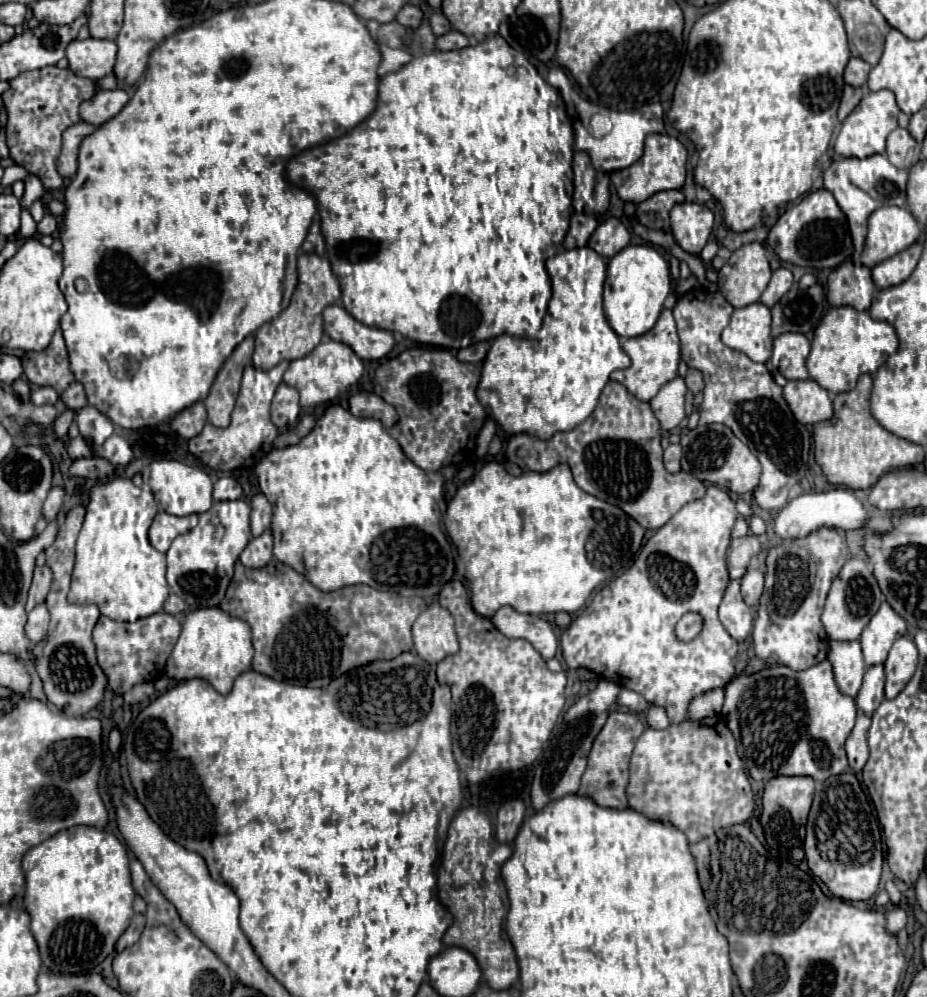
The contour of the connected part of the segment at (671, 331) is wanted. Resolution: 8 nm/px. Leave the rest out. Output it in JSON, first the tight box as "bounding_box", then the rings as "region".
{"bounding_box":[611,310,681,402],"region":[[[663,310],[657,324],[647,334],[625,340],[623,350],[631,358],[631,366],[625,370],[615,370],[611,374],[611,378],[621,382],[635,398],[645,400],[645,402],[651,400],[661,390],[661,386],[665,386],[667,382],[671,382],[677,376],[677,366],[681,360],[679,358],[677,328],[675,328],[675,320],[673,320],[671,310]]]}

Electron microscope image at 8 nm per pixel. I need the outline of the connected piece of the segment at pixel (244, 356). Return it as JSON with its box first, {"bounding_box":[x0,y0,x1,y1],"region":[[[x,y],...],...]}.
{"bounding_box":[203,336,253,428],"region":[[[247,336],[233,350],[233,354],[225,360],[221,370],[217,372],[211,392],[203,400],[205,408],[207,408],[209,424],[213,424],[217,428],[229,426],[235,398],[239,392],[239,384],[241,384],[241,374],[243,374],[243,368],[251,362],[251,356],[253,356],[253,336]]]}

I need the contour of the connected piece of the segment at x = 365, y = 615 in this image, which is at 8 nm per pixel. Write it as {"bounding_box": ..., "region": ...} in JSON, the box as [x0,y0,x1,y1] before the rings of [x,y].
{"bounding_box":[221,560,425,686],"region":[[[271,560],[259,570],[247,568],[237,562],[235,576],[227,588],[221,608],[249,624],[251,642],[255,648],[253,670],[297,686],[327,686],[333,678],[339,678],[353,666],[363,666],[365,662],[373,662],[377,658],[395,658],[405,650],[413,650],[411,626],[417,620],[417,614],[425,610],[425,600],[405,598],[393,592],[379,592],[367,584],[355,584],[339,588],[335,592],[323,592],[315,588],[303,574],[295,572],[291,566],[279,560]]]}

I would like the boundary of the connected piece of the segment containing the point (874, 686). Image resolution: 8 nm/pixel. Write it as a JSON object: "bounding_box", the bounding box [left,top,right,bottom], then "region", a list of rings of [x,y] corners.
{"bounding_box":[855,664,885,716],"region":[[[875,664],[875,666],[869,666],[865,676],[863,676],[863,684],[861,684],[861,690],[855,698],[857,706],[873,716],[873,712],[877,710],[877,706],[885,700],[885,694],[883,694],[883,686],[885,686],[885,672],[883,672],[883,664]]]}

